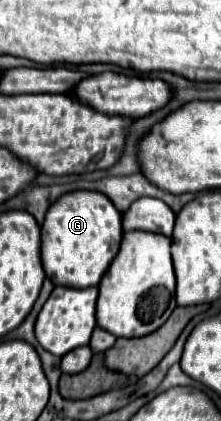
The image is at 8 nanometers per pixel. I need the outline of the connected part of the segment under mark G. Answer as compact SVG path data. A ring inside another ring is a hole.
M75 190L63 194L45 216L41 226L41 260L47 278L59 286L71 288L89 288L97 286L111 260L119 252L119 244L123 238L121 214L105 198L105 194L97 194L91 190Z

